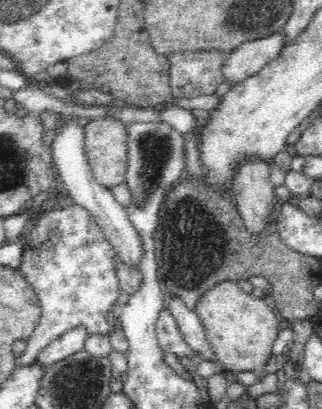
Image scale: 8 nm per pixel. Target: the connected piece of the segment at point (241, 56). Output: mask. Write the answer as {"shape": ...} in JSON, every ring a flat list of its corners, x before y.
{"shape":[[282,30,266,38,246,41,226,54,221,76,226,82,239,83,255,75,263,66,280,56,285,47]]}

